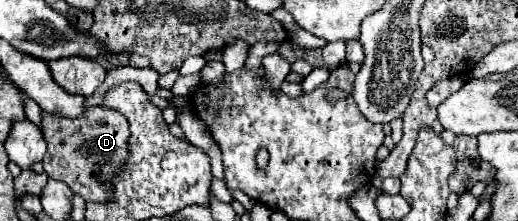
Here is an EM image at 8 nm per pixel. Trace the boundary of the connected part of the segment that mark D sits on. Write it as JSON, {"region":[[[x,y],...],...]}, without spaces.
{"region":[[[88,108],[80,118],[64,118],[44,112],[42,116],[42,134],[48,144],[44,156],[44,172],[52,180],[70,184],[78,196],[86,202],[110,202],[114,198],[114,176],[128,160],[128,142],[130,126],[126,116],[104,108]]]}

